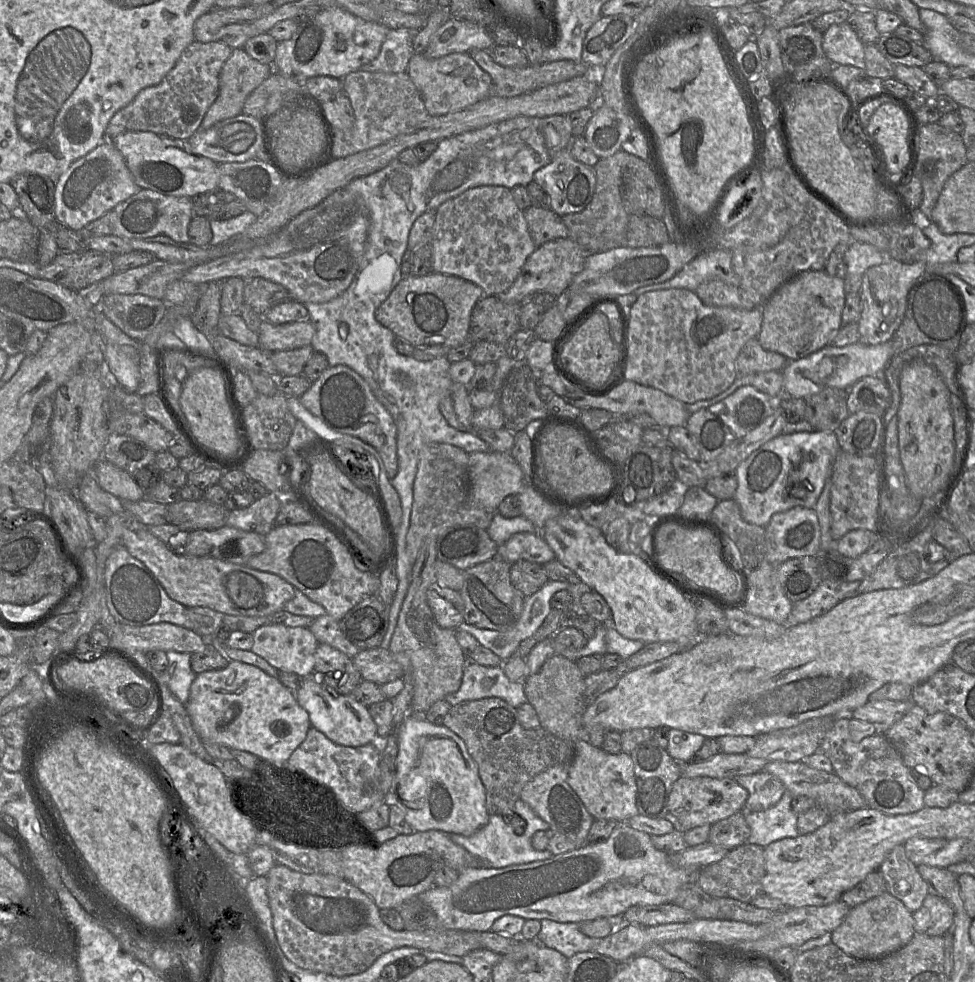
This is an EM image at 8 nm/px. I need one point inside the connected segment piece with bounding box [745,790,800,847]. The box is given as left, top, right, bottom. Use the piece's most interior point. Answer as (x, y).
(779, 821)

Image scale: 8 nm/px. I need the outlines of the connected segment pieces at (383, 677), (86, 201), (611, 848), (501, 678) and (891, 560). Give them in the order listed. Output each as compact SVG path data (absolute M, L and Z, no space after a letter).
M382 647L361 650L352 658L363 680L379 685L403 676L402 666L394 659L389 649Z
M104 141L74 161L58 178L54 195L56 221L74 231L81 231L140 189L122 154L111 141Z
M617 823L610 837L604 842L586 842L584 845L579 846L574 850L560 855L552 856L551 858L542 861L510 865L503 868L492 868L488 866L466 868L459 873L457 880L452 885L447 887L432 886L428 890L419 894L417 898L426 903L434 911L434 913L446 929L488 932L491 931L491 927L494 921L504 915L519 916L524 918L525 920L549 919L561 923L573 922L580 924L582 922L595 920L598 918L623 915L628 908L634 905L661 905L673 903L679 893L680 888L688 881L694 879L695 873L697 872L690 872L689 870L673 866L670 862L669 854L657 849L651 841L651 835L649 835L648 833L637 831L627 825L627 823Z
M468 661L459 689L448 694L445 700L454 706L463 701L490 697L500 698L514 708L527 702L523 681L510 681L503 671L503 664L489 667Z
M933 525L926 528L912 541L892 547L890 553L885 559L876 567L876 569L865 577L859 584L856 592L857 595L883 589L899 589L907 586L918 584L924 580L927 580L949 565L947 559L936 563L930 563L925 558L925 549L927 544L932 541Z

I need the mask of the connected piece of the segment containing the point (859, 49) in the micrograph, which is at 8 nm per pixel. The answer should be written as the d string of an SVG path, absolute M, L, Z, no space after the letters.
M847 22L833 24L823 33L822 48L834 65L865 69L865 44Z

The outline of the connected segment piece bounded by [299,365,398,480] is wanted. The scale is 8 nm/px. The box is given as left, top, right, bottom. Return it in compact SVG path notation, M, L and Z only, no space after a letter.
M345 365L329 366L320 377L311 383L299 400L313 415L336 432L361 439L379 453L388 478L398 472L397 426L388 410L372 393L367 382Z

